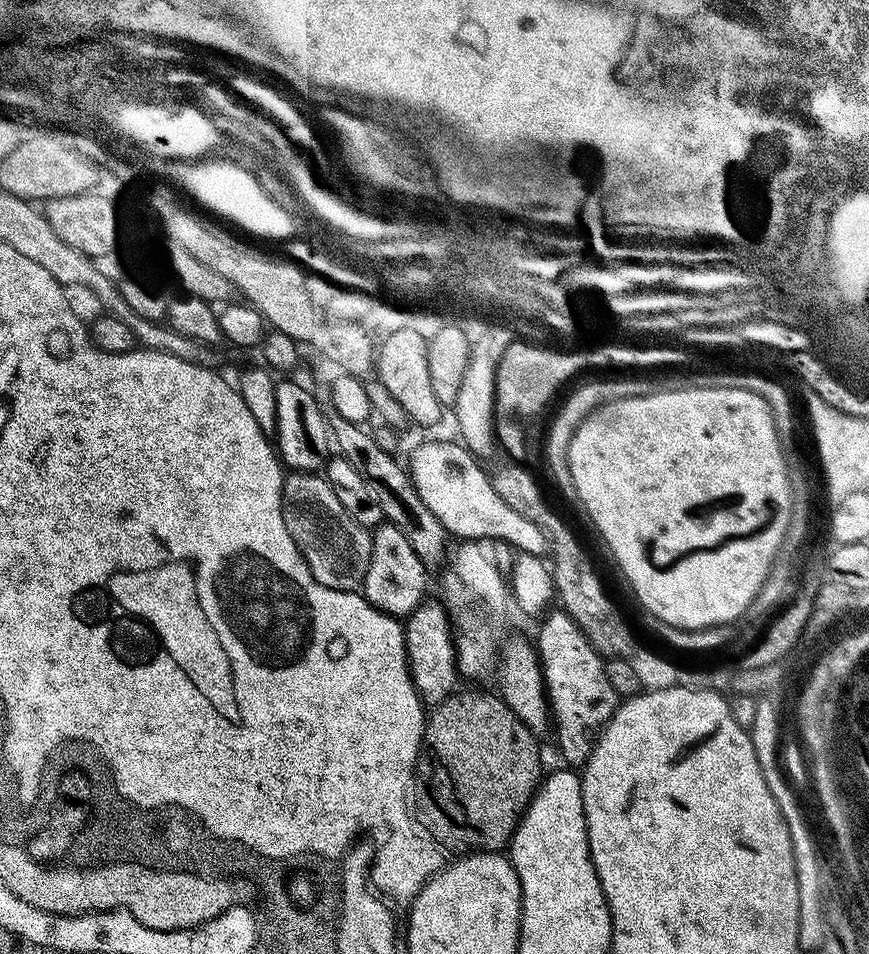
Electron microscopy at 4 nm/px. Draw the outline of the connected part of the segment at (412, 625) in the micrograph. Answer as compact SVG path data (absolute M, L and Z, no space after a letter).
M425 599L411 609L408 620L403 621L404 645L408 659L408 672L416 692L425 705L435 706L457 691L458 669L456 666L456 642L454 625L448 609L439 599Z

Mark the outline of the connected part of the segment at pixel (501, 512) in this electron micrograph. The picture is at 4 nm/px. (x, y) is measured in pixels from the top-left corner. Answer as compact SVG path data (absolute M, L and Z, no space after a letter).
M428 440L412 452L410 475L412 485L418 490L422 502L430 506L430 514L442 522L445 533L460 536L466 542L505 540L517 553L529 552L544 556L550 548L548 533L539 528L530 518L522 518L494 490L489 473L480 469L481 461L460 442Z

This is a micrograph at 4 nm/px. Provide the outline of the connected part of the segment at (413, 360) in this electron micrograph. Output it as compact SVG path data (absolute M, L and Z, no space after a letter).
M410 330L389 332L383 337L384 345L378 348L374 368L380 371L384 388L396 399L396 404L416 424L436 424L440 420L442 406L430 386L430 366L428 365L428 346L426 340Z

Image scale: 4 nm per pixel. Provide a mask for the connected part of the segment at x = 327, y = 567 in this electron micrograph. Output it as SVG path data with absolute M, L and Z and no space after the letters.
M289 471L282 486L282 508L285 531L294 538L314 578L330 590L357 591L372 561L372 532L354 522L327 479L316 472Z

